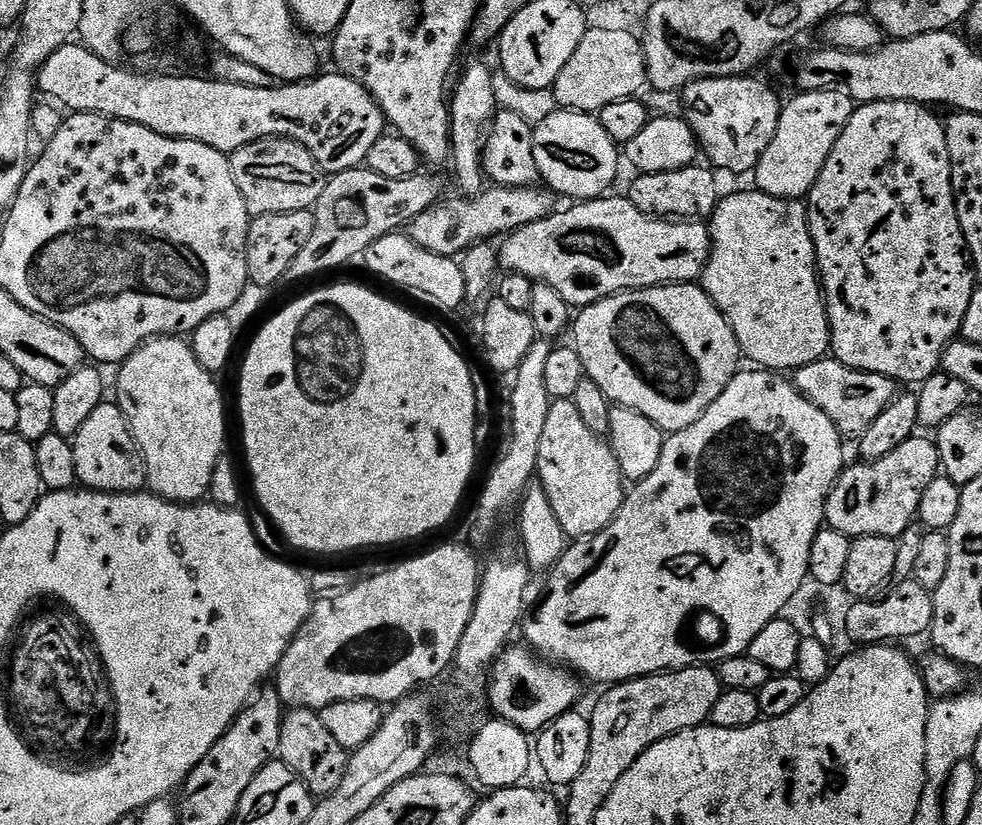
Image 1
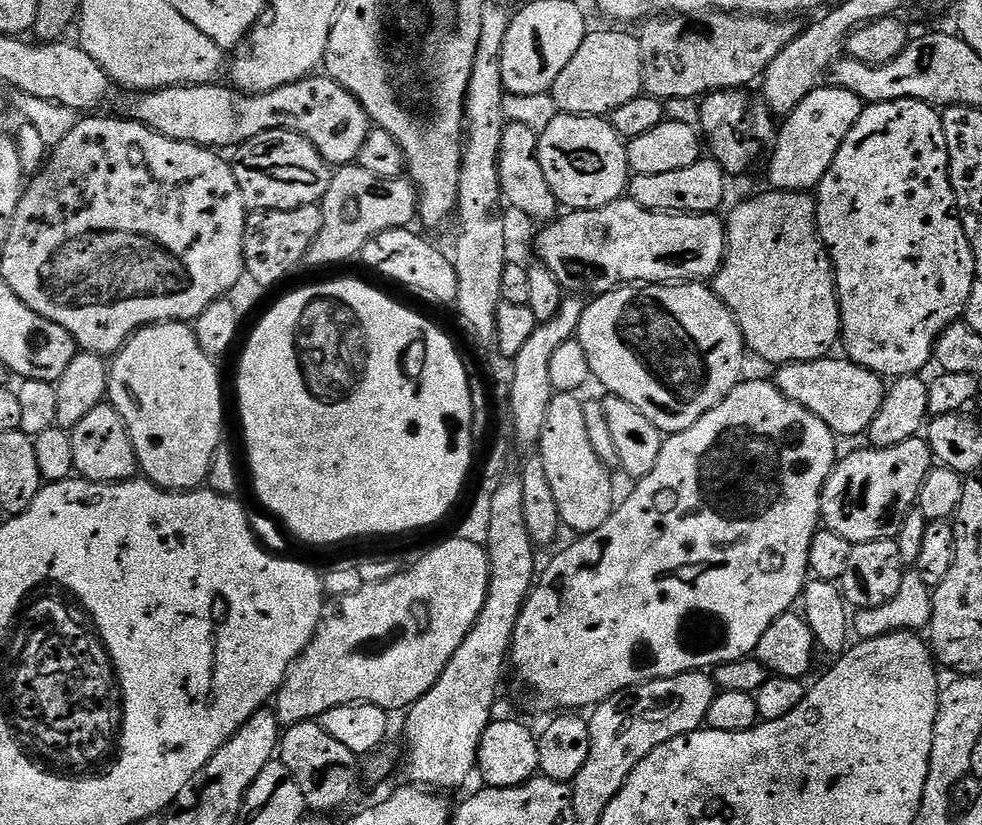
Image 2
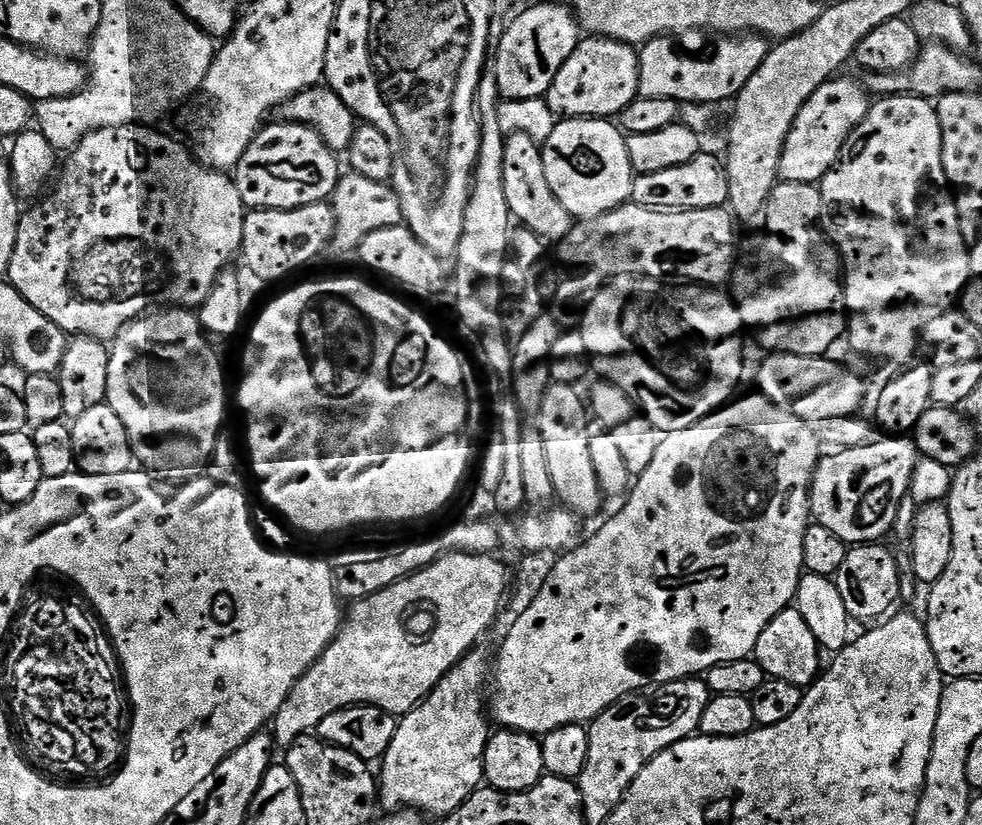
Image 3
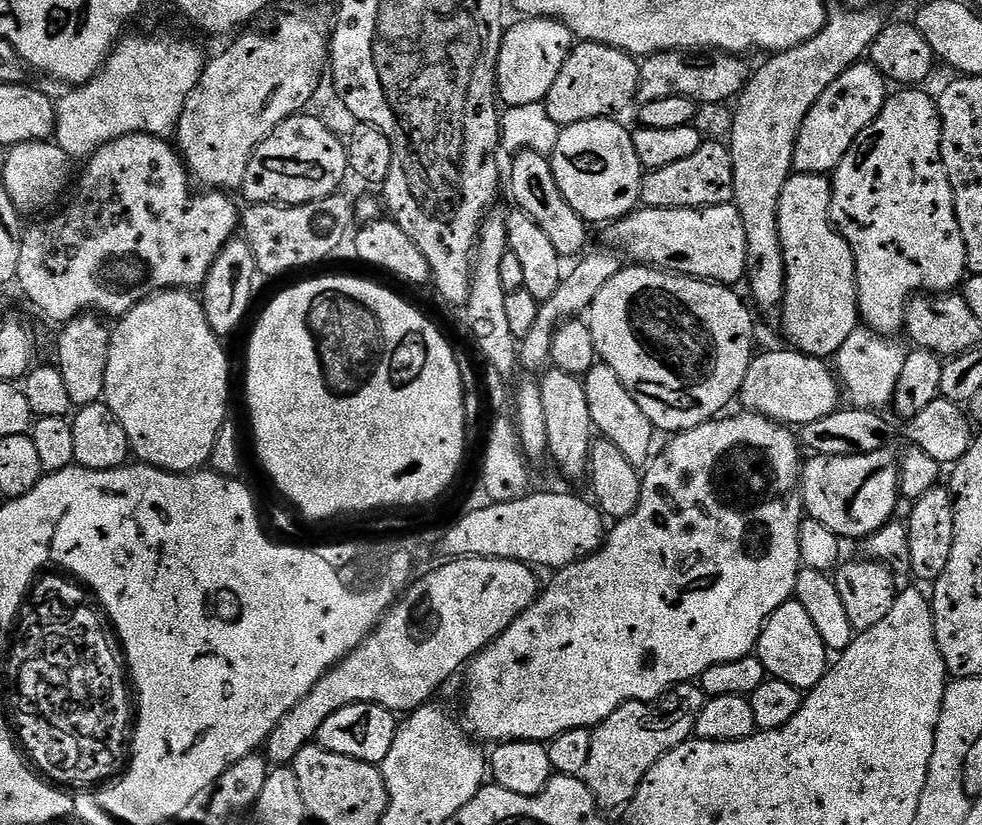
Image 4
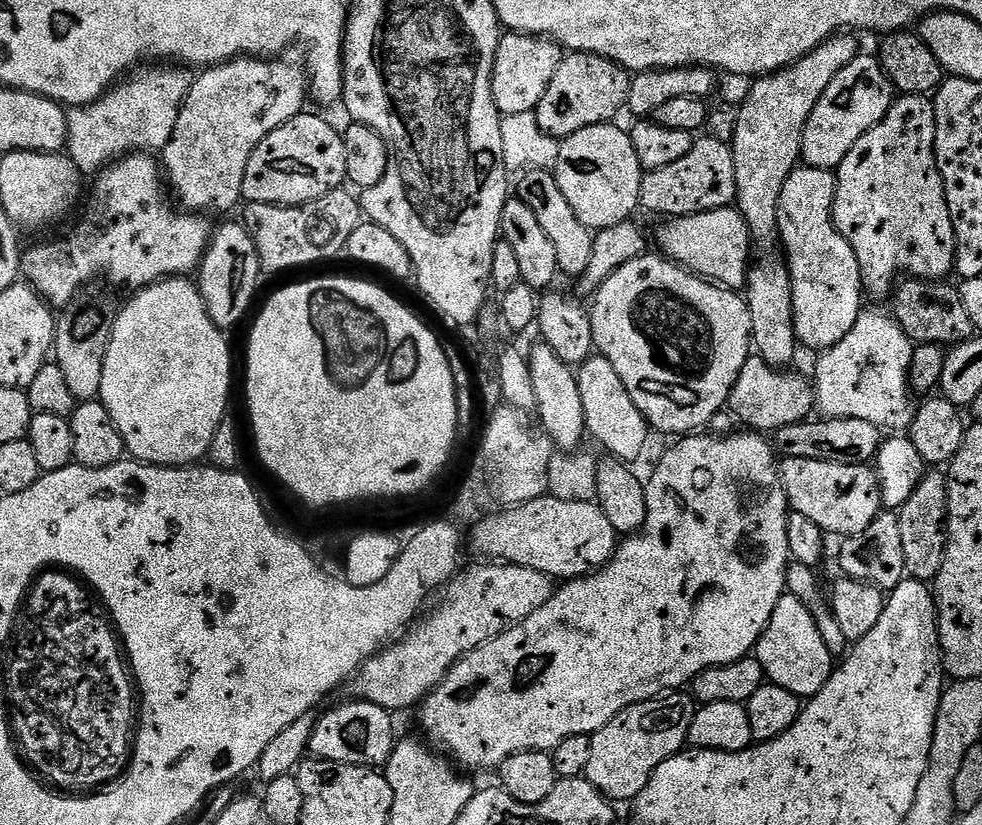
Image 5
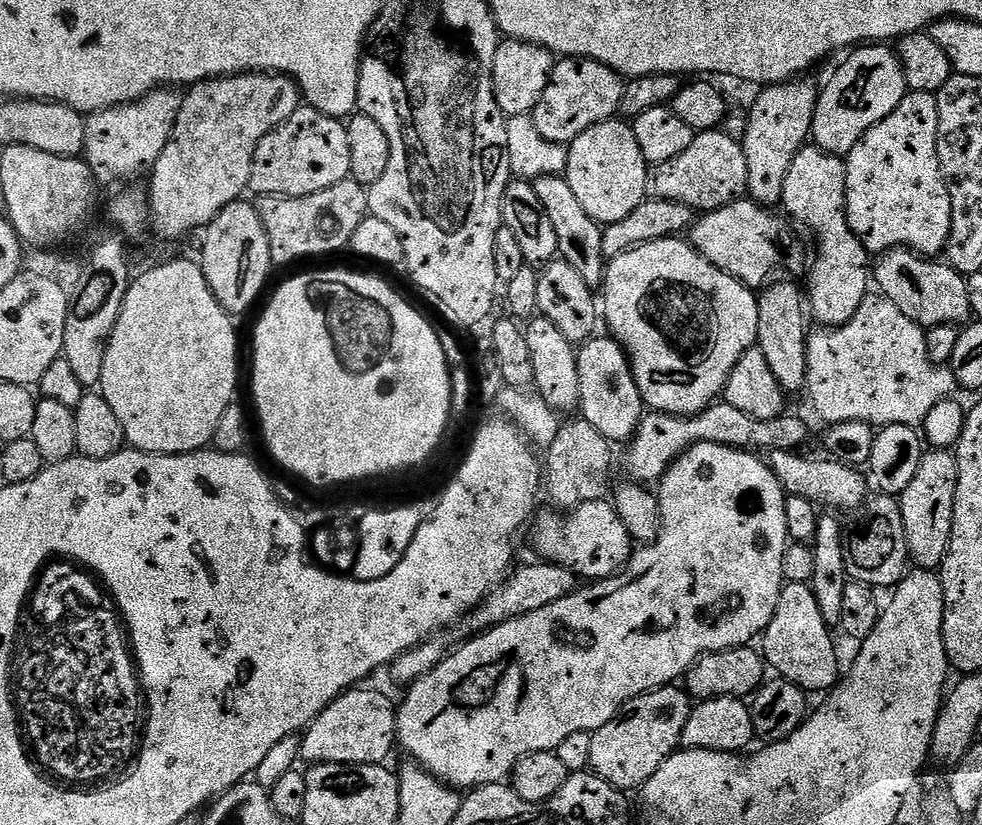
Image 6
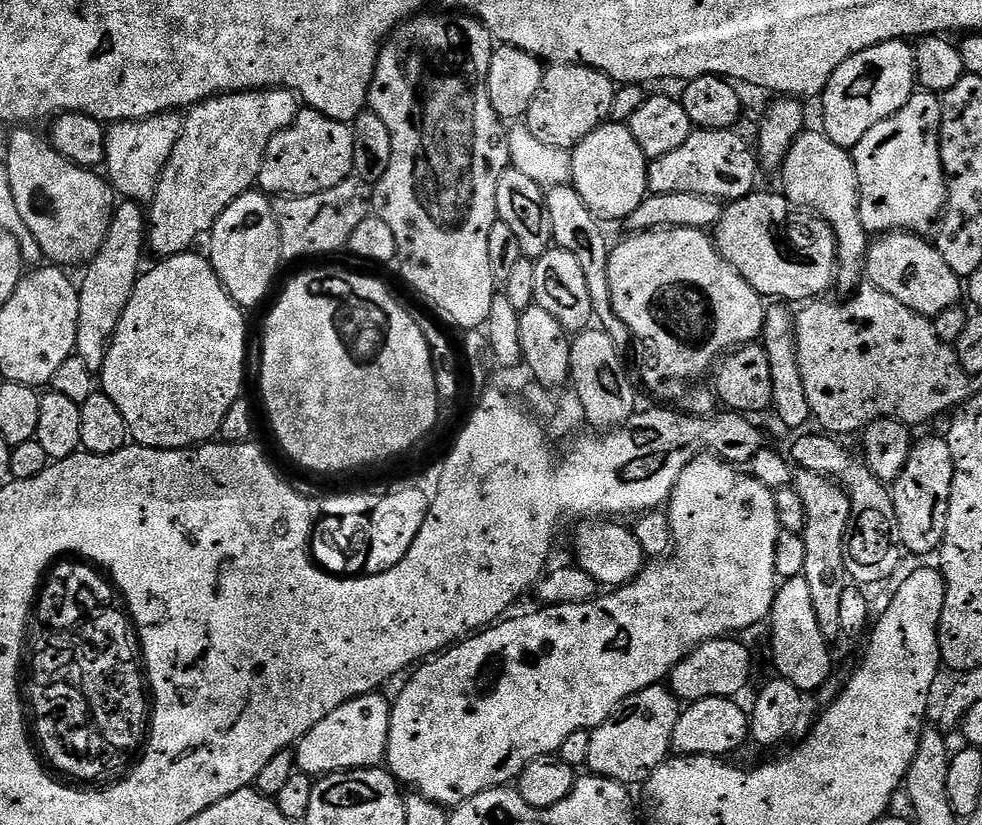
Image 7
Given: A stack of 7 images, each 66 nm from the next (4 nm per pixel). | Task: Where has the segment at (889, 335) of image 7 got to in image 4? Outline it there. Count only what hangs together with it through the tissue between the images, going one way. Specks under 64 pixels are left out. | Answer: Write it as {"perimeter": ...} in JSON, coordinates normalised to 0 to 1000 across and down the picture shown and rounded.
{"perimeter":[[[876,395],[851,425],[849,451],[867,493],[900,497],[898,495],[903,496],[907,491],[910,468],[914,468],[914,453],[919,453],[919,439],[923,430],[922,423],[916,423],[910,413],[911,411],[901,410],[883,396]]]}

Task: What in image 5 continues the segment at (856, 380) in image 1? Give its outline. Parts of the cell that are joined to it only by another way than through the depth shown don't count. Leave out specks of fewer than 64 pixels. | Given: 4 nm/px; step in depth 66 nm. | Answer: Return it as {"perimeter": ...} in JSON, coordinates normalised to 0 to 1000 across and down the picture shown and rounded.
{"perimeter":[[[772,429],[763,432],[741,484],[740,493],[746,505],[753,513],[755,509],[759,520],[774,526],[788,526],[796,516],[822,510],[828,503],[826,499],[829,499],[829,470],[824,457],[822,461],[807,450],[788,446]]]}

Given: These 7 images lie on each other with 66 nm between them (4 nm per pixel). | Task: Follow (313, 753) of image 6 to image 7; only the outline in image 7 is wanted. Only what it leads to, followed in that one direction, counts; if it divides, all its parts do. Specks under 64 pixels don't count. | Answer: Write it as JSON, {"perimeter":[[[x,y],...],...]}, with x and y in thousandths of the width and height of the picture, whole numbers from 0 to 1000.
{"perimeter":[[[387,841],[366,844],[346,853],[300,903],[301,931],[315,943],[325,943],[337,936],[388,930],[395,915],[398,864],[398,852],[391,850]]]}

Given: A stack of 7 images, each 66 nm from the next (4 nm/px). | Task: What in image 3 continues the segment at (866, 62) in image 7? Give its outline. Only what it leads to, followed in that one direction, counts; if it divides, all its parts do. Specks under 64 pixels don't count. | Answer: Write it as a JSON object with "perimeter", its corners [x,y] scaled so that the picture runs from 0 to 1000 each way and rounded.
{"perimeter":[[[875,96],[842,97],[813,133],[813,143],[809,143],[809,153],[800,167],[800,177],[796,184],[794,198],[794,218],[804,221],[821,221],[834,224],[845,205],[855,195],[855,184],[859,181],[864,164],[876,152],[878,143],[888,131],[889,118]]]}

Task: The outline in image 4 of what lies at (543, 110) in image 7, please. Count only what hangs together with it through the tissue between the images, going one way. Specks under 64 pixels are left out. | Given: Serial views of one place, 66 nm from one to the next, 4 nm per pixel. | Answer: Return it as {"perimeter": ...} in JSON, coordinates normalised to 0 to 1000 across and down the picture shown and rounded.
{"perimeter":[[[591,51],[578,64],[564,104],[560,104],[560,114],[552,125],[569,153],[623,143],[648,121],[651,93],[652,78],[640,64],[616,53]]]}

